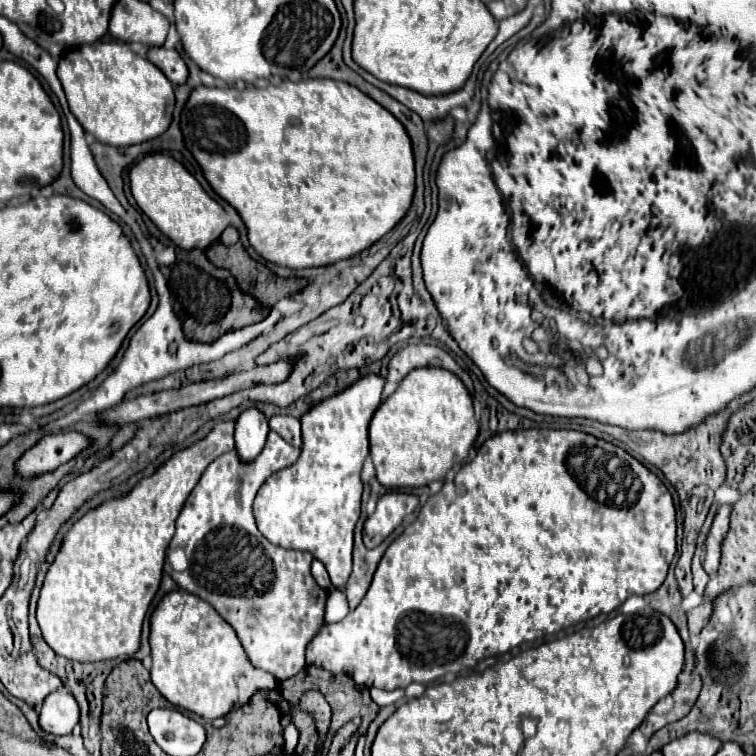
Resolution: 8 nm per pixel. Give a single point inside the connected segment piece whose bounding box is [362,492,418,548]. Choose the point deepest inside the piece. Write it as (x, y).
(392, 508)

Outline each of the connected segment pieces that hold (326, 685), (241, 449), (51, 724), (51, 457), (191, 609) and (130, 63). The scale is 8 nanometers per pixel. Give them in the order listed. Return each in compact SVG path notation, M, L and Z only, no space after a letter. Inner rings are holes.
M306 666L296 678L290 678L284 684L280 684L280 690L282 692L306 692L306 690L312 690L312 684L314 684L316 690L320 690L324 694L326 702L332 708L330 732L336 732L342 724L346 724L354 716L360 716L362 718L362 732L366 732L368 724L378 716L378 706L370 698L370 692L368 692L366 686L354 684L354 680L350 680L350 676L334 676L334 674L330 674L330 672L326 672L324 668L318 668L318 666Z
M250 408L240 414L240 418L236 420L234 440L236 440L238 458L244 464L254 460L254 456L258 456L258 452L262 452L268 432L270 432L268 420L262 412Z
M56 690L44 700L44 708L40 712L40 726L56 736L70 734L80 720L80 708L74 696L66 690Z
M60 432L44 436L18 460L18 472L20 476L38 476L52 468L58 468L60 464L68 462L90 446L92 438L80 432Z
M174 590L168 592L150 618L150 648L152 648L152 684L158 688L158 692L174 706L184 708L188 712L198 714L204 720L216 720L232 712L234 708L242 708L248 704L248 700L258 692L266 688L276 688L278 682L268 672L256 670L246 650L242 648L242 642L238 640L234 628L202 598L188 594L186 590Z
M122 42L80 46L60 56L58 76L68 106L82 128L108 146L134 146L164 134L172 124L174 86L162 72Z

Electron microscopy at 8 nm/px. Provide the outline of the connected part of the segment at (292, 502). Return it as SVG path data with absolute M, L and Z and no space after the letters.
M374 374L364 376L342 394L316 404L308 414L304 414L300 420L304 444L298 462L270 476L262 484L254 500L254 516L258 530L276 546L310 552L316 560L320 560L326 566L334 588L344 586L352 572L352 542L354 542L352 538L354 538L354 526L360 516L360 496L362 496L360 470L364 458L368 456L368 424L372 414L380 406L384 380L383 377Z

